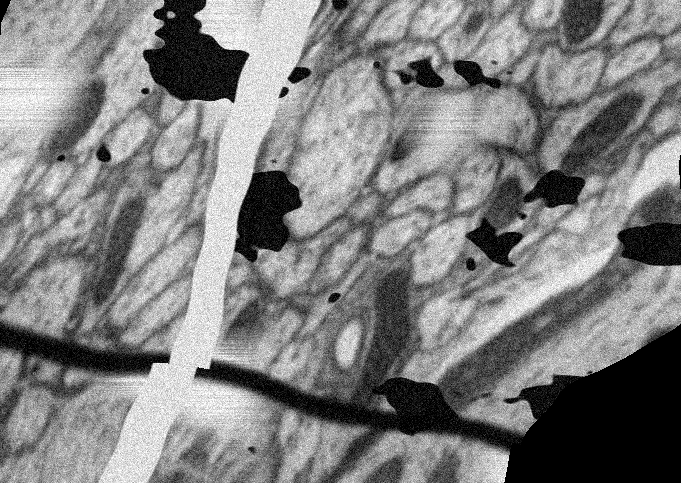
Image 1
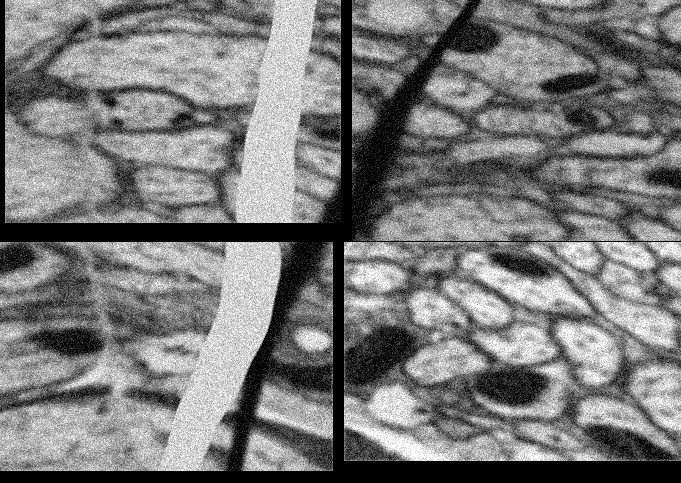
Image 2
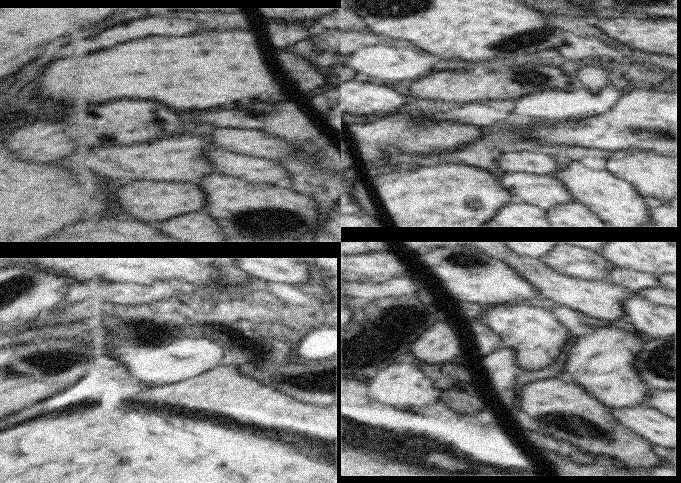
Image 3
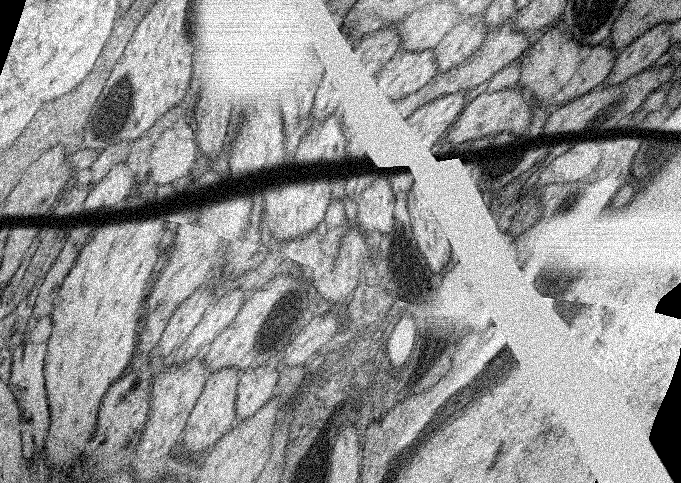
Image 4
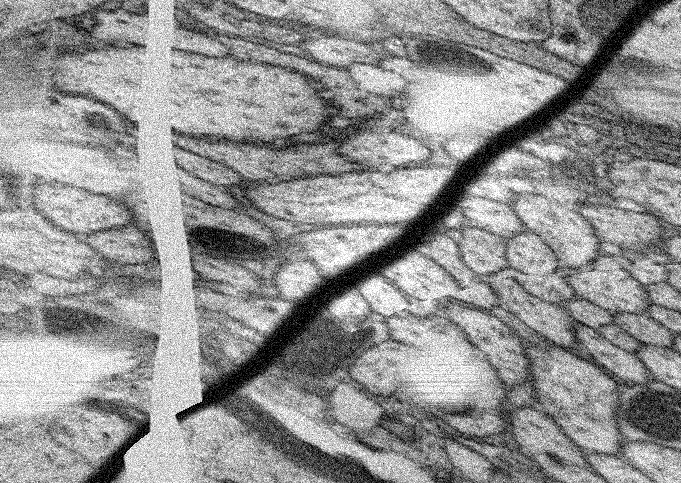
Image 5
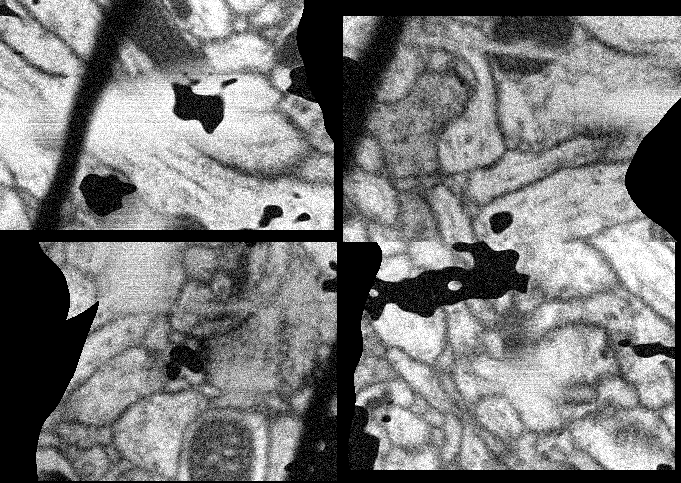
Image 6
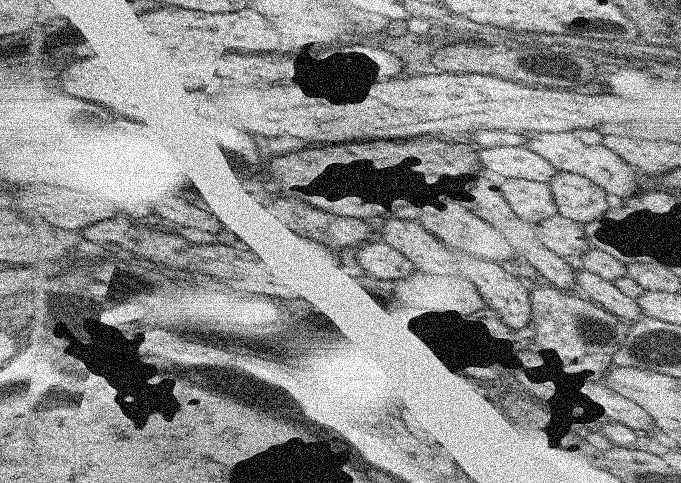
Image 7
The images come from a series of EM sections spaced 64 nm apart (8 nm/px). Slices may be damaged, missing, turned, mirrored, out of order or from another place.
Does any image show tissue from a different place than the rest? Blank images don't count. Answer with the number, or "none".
6

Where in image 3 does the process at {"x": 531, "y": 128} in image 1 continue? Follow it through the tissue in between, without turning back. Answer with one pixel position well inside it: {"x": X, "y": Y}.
{"x": 530, "y": 329}

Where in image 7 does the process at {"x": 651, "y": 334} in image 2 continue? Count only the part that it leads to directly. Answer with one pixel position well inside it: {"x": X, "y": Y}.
{"x": 490, "y": 202}

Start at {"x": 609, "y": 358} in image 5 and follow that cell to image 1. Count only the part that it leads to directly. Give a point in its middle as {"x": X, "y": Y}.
{"x": 544, "y": 11}

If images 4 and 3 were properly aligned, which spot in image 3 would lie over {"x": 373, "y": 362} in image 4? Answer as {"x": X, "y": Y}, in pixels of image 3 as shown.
{"x": 283, "y": 331}

